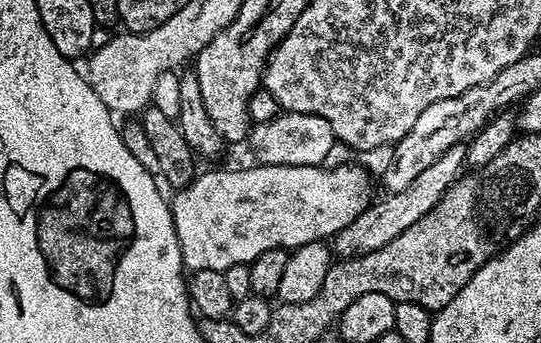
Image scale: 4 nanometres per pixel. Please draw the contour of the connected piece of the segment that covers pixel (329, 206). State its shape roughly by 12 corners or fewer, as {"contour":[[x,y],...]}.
{"contour":[[359,164],[196,173],[169,205],[183,265],[334,239]]}

